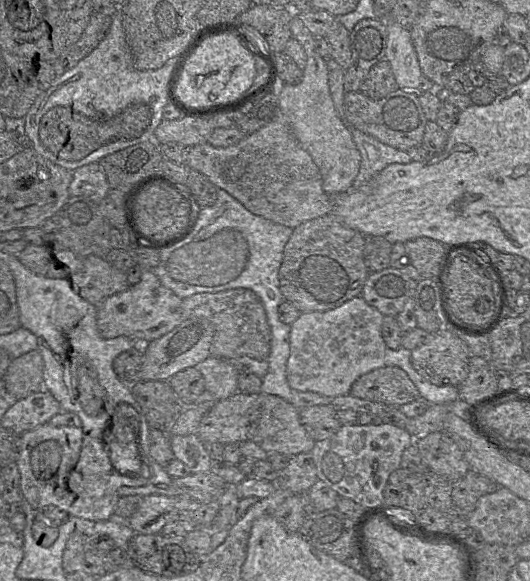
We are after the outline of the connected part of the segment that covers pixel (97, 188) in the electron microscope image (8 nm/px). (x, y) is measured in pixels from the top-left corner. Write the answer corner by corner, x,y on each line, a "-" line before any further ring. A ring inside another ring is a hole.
92,162
73,171
69,186
70,196
81,196
99,203
109,190
106,175
99,163

